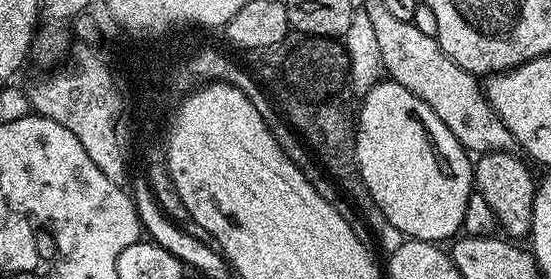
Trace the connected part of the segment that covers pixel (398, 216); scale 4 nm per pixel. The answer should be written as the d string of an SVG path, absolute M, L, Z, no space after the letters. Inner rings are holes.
M380 80L376 86L362 95L363 107L360 105L357 110L357 125L355 127L355 155L359 171L363 177L365 188L369 192L374 209L379 209L383 213L383 218L395 230L400 230L403 236L417 242L434 242L436 244L446 243L446 238L454 239L460 233L463 217L465 216L465 204L473 192L473 162L469 154L464 150L456 136L453 136L449 128L438 119L437 113L425 102L417 97L408 88L392 80Z

